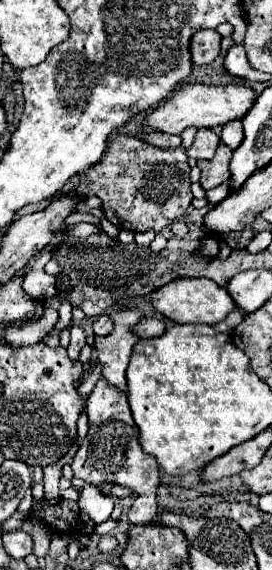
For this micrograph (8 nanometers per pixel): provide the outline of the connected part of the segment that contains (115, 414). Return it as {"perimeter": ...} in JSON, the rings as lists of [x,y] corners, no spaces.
{"perimeter":[[[100,379],[86,399],[86,411],[88,411],[90,429],[76,457],[70,463],[74,477],[80,477],[94,485],[112,483],[112,485],[130,487],[138,497],[156,497],[156,489],[160,485],[158,463],[156,459],[152,459],[152,455],[148,455],[140,447],[138,427],[132,419],[126,395],[116,387],[108,387],[108,381]]]}

